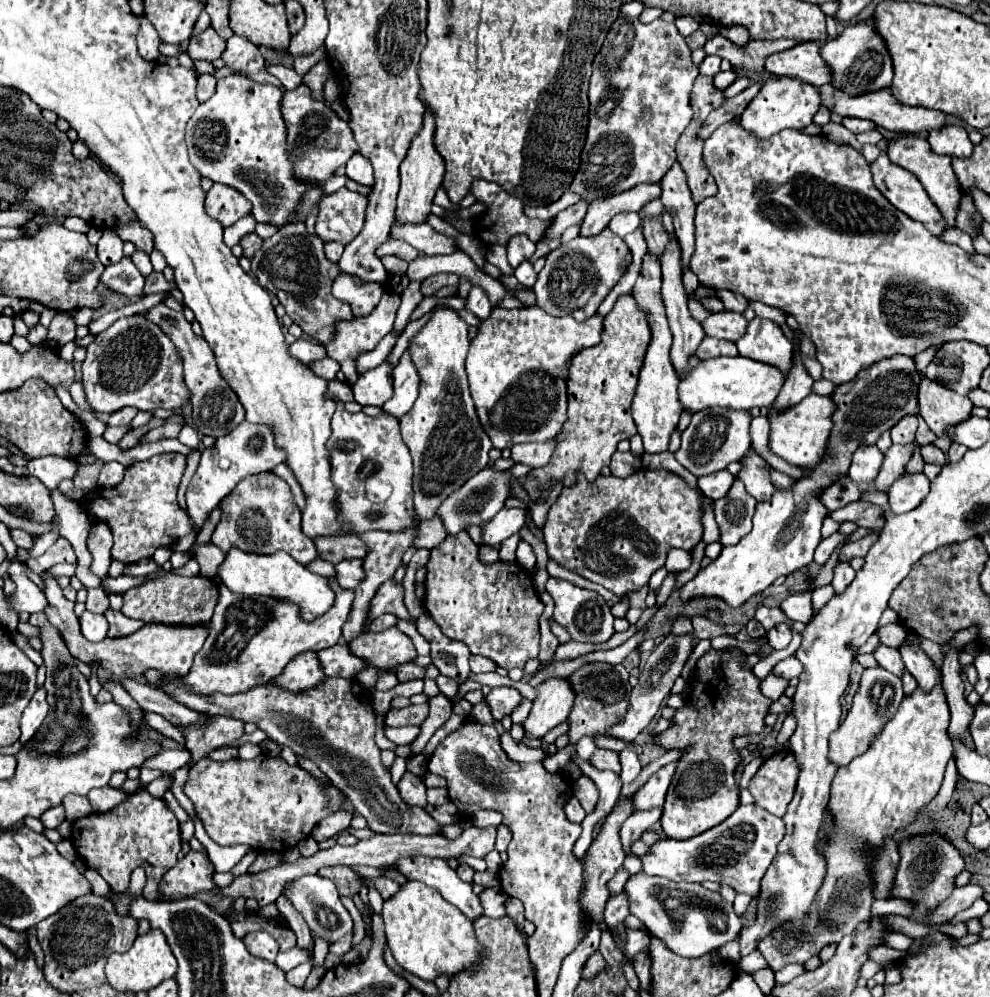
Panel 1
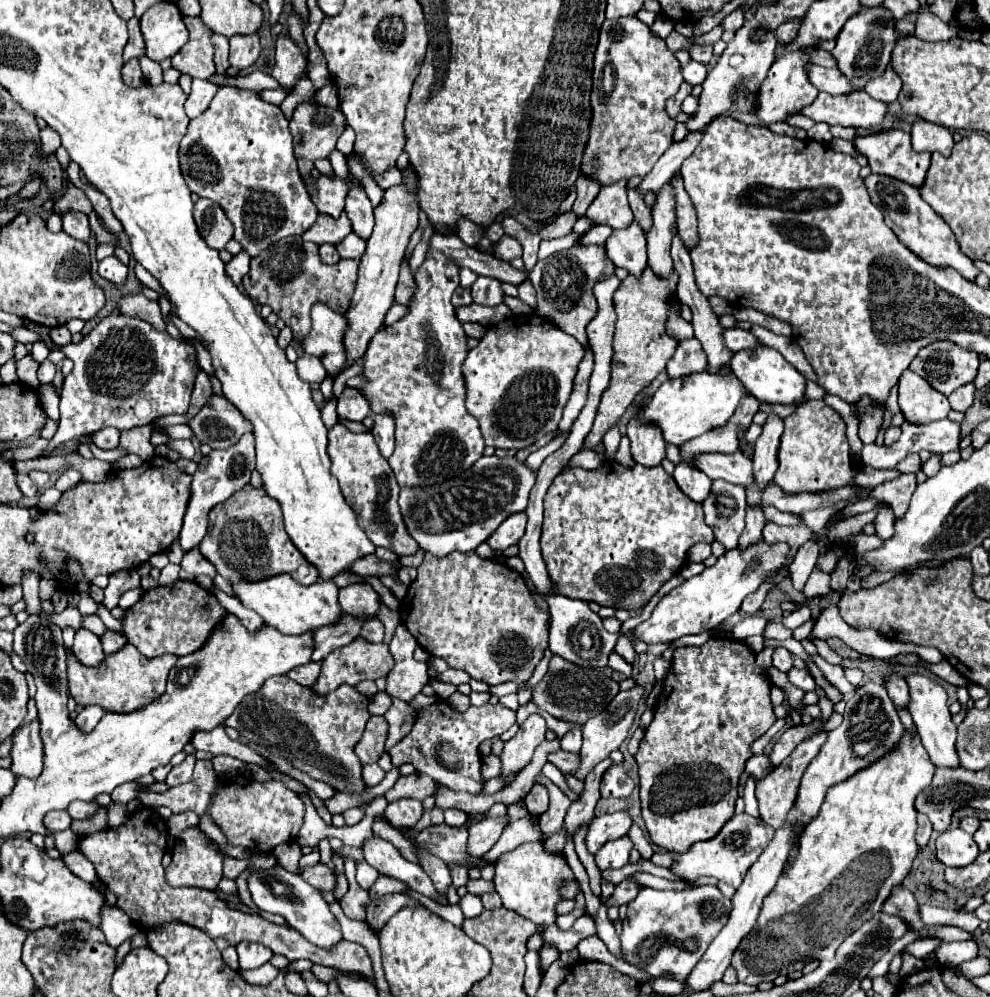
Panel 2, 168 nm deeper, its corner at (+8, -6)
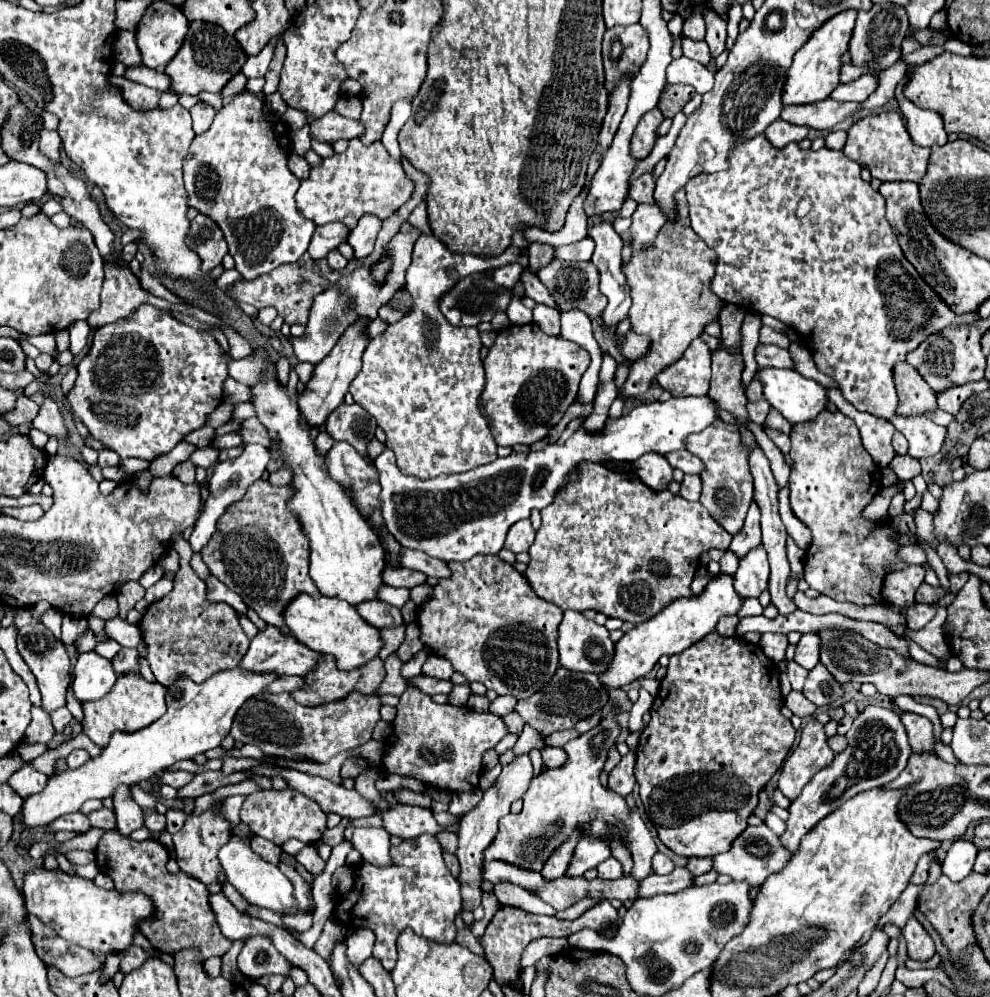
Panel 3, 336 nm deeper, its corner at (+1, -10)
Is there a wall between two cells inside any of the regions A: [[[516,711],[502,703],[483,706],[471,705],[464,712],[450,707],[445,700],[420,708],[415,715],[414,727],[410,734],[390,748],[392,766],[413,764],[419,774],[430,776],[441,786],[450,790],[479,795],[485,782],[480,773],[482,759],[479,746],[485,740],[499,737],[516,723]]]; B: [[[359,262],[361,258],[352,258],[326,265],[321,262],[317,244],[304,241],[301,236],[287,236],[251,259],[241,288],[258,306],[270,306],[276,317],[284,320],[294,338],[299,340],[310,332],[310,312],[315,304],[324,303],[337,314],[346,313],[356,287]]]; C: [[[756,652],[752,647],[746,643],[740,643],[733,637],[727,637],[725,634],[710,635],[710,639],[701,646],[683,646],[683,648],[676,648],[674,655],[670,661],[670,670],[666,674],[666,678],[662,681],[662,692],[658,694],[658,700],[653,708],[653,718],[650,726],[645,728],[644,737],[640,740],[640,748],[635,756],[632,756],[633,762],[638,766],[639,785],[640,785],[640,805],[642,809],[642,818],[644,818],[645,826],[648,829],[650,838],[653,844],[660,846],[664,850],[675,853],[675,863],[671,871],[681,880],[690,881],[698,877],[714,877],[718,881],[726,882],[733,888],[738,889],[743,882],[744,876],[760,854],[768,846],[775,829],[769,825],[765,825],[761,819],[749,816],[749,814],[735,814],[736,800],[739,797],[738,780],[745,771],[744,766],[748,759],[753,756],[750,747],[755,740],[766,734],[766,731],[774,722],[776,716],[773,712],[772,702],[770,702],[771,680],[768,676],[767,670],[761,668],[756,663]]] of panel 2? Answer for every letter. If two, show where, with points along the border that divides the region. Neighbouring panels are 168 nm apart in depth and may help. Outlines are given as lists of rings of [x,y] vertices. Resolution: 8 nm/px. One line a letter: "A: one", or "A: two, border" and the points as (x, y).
A: one
B: one
C: two, border (735, 815), (711, 838), (696, 841), (686, 851), (675, 854)

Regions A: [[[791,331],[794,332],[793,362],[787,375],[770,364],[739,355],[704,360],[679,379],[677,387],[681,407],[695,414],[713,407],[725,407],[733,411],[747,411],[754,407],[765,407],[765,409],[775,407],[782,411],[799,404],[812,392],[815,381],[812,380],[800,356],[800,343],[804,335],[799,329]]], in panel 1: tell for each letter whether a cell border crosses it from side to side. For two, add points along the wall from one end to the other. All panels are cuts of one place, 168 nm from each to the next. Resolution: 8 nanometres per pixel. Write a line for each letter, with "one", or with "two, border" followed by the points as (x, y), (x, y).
A: two, border (785, 375), (783, 384), (772, 402), (773, 406)

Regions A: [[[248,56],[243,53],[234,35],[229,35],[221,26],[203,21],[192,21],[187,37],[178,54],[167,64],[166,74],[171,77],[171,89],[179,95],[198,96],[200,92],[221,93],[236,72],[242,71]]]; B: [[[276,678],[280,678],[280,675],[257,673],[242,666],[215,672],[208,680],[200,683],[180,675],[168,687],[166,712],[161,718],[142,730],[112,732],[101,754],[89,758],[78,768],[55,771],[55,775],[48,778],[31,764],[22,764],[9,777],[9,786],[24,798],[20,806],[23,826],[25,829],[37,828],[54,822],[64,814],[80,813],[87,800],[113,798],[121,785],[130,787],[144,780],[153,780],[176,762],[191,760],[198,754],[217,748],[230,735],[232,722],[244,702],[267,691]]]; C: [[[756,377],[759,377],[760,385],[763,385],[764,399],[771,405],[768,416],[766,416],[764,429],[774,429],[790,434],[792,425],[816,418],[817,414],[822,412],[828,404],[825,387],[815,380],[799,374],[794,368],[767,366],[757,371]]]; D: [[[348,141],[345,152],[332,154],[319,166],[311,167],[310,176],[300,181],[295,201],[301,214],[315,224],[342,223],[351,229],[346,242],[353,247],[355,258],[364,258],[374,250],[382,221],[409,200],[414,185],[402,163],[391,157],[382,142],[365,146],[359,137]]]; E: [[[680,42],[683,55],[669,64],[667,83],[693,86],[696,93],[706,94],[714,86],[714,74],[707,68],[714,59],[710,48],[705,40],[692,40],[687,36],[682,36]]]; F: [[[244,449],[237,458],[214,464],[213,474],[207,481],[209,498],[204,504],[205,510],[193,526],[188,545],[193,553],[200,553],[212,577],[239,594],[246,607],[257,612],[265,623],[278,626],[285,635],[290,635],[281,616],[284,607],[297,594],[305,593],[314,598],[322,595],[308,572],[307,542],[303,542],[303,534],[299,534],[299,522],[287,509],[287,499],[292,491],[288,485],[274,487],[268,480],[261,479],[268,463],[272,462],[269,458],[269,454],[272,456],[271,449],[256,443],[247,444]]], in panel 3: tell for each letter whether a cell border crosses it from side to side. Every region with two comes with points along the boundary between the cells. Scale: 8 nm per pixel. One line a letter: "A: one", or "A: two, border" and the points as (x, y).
A: one
B: two, border (48, 778), (41, 789), (36, 793), (31, 793), (24, 799)
C: two, border (771, 407), (774, 407), (791, 425)
D: two, border (382, 220), (372, 213), (364, 213), (351, 229)
E: two, border (682, 56), (685, 55), (706, 66)
F: two, border (260, 479), (218, 517), (215, 529), (200, 553)

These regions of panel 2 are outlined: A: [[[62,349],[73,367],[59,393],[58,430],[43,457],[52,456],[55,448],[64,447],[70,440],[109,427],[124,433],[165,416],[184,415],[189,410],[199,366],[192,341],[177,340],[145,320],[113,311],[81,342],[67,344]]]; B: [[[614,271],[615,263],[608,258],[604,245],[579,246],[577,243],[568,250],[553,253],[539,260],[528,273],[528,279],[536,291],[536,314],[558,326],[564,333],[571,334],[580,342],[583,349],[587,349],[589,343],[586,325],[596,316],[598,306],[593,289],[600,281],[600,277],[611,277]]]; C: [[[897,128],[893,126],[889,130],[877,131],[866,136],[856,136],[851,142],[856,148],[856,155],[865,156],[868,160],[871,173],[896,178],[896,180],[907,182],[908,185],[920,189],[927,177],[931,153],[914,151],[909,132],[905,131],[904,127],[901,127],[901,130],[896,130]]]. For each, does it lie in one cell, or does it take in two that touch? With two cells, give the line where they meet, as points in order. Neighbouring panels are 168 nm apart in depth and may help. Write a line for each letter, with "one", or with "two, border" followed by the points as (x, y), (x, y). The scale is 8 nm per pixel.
A: one
B: one
C: one

